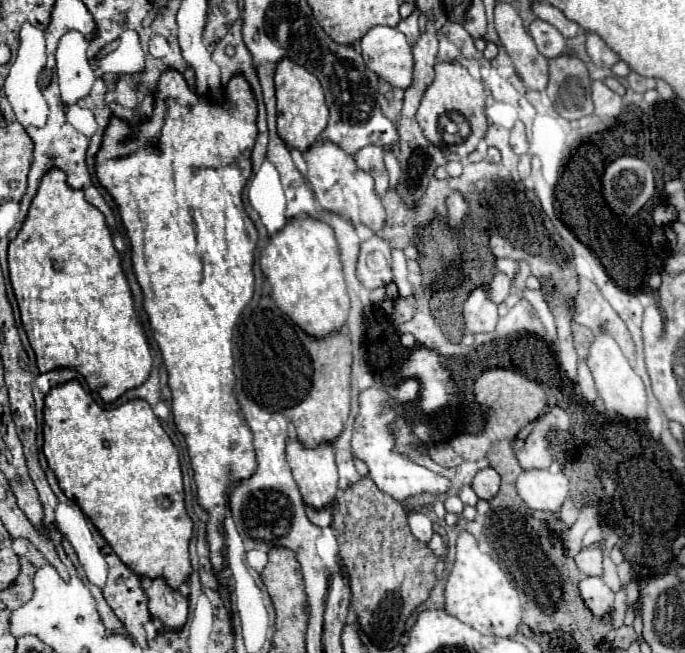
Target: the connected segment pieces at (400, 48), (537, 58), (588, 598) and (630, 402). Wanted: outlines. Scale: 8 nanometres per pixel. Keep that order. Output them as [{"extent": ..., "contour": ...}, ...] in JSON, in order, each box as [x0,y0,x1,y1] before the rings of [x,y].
[{"extent":[360,26,412,90],"contour":[[[374,26],[360,42],[366,66],[394,88],[406,90],[412,84],[412,46],[408,38],[390,26]]]},{"extent":[494,2,548,92],"contour":[[[496,2],[494,24],[522,82],[532,90],[544,92],[548,84],[548,60],[538,52],[536,44],[524,30],[514,6]]]},{"extent":[580,576,614,618],"contour":[[[588,576],[580,582],[580,594],[590,612],[598,618],[604,618],[612,612],[614,592],[606,586],[606,582],[600,576]]]},{"extent":[588,332,648,422],"contour":[[[600,332],[592,346],[590,346],[590,356],[588,356],[588,366],[596,382],[596,390],[602,398],[602,402],[616,414],[628,418],[628,420],[644,420],[646,422],[646,408],[648,408],[648,396],[646,396],[646,386],[642,378],[634,372],[630,366],[628,358],[622,354],[620,346],[614,342],[612,336],[606,332]]]}]

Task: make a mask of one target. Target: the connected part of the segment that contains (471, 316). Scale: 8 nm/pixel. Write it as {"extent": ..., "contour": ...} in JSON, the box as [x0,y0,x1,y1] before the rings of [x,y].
{"extent":[464,286,498,332],"contour":[[[488,286],[472,290],[464,302],[464,324],[470,332],[492,332],[498,322],[498,306],[488,298]]]}

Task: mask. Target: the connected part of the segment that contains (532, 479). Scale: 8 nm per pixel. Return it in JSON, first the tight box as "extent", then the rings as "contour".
{"extent":[516,470,570,512],"contour":[[[526,470],[516,480],[518,496],[532,510],[560,512],[568,500],[570,484],[564,474],[552,474],[548,470]]]}

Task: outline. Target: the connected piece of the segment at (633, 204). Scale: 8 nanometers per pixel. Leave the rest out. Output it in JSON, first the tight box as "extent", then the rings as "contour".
{"extent":[604,156,654,214],"contour":[[[636,156],[616,158],[604,172],[604,198],[616,214],[636,214],[654,194],[650,166]]]}

